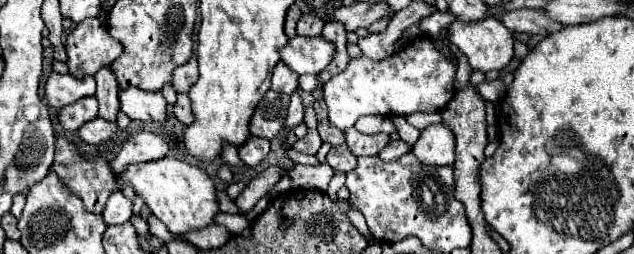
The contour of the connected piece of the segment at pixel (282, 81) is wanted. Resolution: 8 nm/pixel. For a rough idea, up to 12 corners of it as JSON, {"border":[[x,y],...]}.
{"border":[[277,62],[273,68],[271,90],[291,94],[299,76]]}

